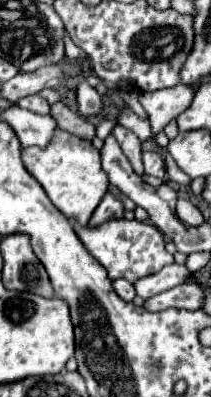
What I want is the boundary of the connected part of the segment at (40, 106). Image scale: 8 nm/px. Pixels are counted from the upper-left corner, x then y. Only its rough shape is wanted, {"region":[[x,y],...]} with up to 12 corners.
{"region":[[39,95],[23,97],[17,105],[49,115],[51,105]]}

